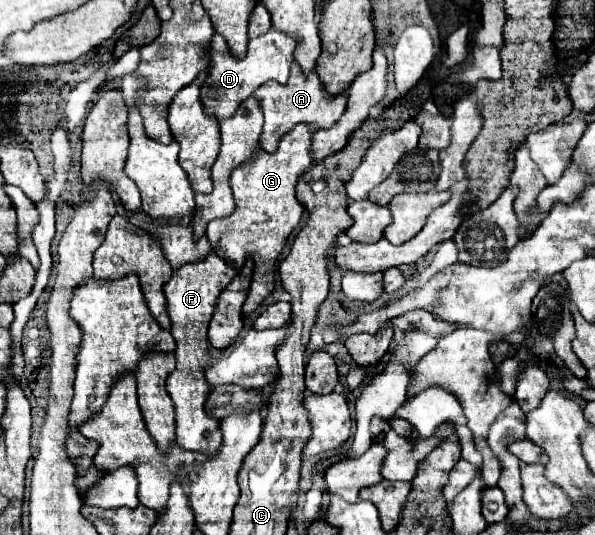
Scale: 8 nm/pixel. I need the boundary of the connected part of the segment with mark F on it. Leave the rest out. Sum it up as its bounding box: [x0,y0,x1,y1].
[163,251,237,455]

